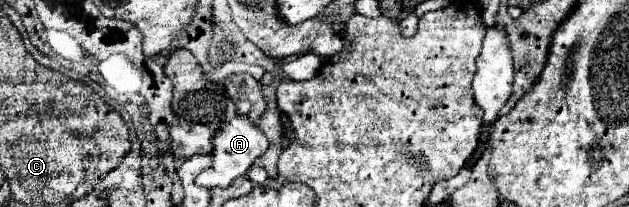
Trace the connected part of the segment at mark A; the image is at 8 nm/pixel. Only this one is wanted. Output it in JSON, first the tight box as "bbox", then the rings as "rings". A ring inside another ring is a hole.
{"bbox":[196,116,268,188],"rings":[[[234,116],[234,118],[226,118],[218,130],[218,136],[214,138],[214,150],[212,150],[212,166],[202,170],[196,178],[196,184],[202,188],[226,188],[230,186],[230,182],[238,176],[244,176],[250,166],[266,152],[268,148],[268,140],[264,136],[262,130],[258,130],[254,126],[252,120],[246,120],[246,116]]]}

